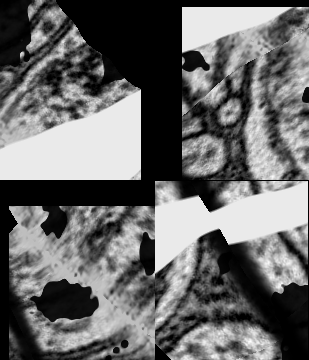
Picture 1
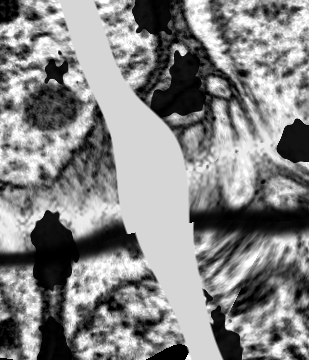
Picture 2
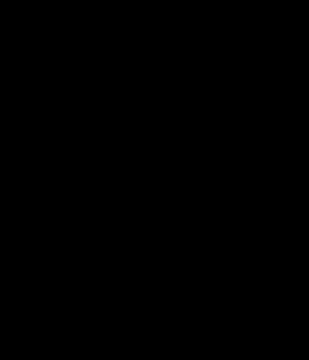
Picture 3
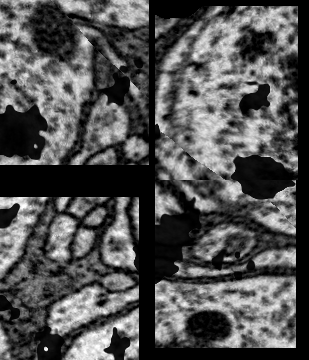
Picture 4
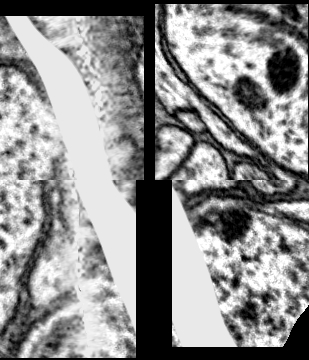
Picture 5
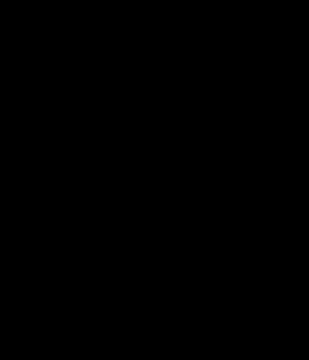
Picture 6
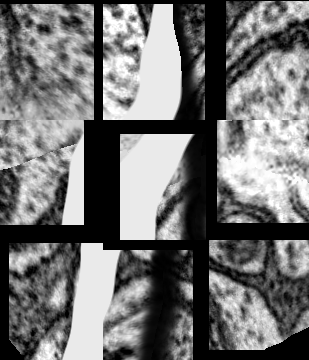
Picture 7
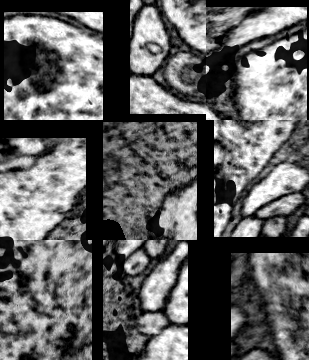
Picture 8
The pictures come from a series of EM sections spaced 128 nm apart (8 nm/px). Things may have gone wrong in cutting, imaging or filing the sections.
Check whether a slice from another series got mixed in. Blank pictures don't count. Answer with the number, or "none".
none

